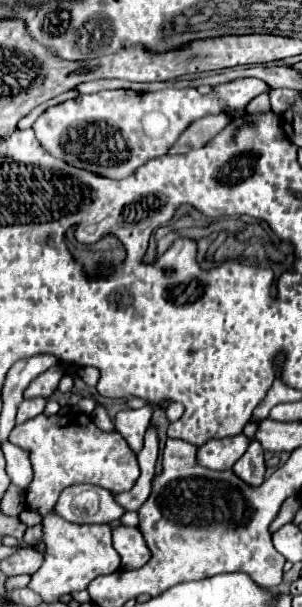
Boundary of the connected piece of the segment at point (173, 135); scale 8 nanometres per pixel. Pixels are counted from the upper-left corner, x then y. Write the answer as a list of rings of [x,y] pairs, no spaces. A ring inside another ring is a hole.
[[[237,78],[223,82],[217,84],[209,94],[199,94],[193,88],[167,88],[161,92],[104,90],[87,96],[87,100],[85,96],[79,96],[45,110],[35,120],[33,132],[51,156],[61,158],[75,168],[119,180],[133,174],[147,160],[167,154],[167,150],[191,122],[219,112],[231,116],[233,112],[245,110],[245,106],[263,92],[271,92],[271,88],[259,78]],[[111,116],[119,118],[119,134],[123,136],[121,142],[111,138]]]

